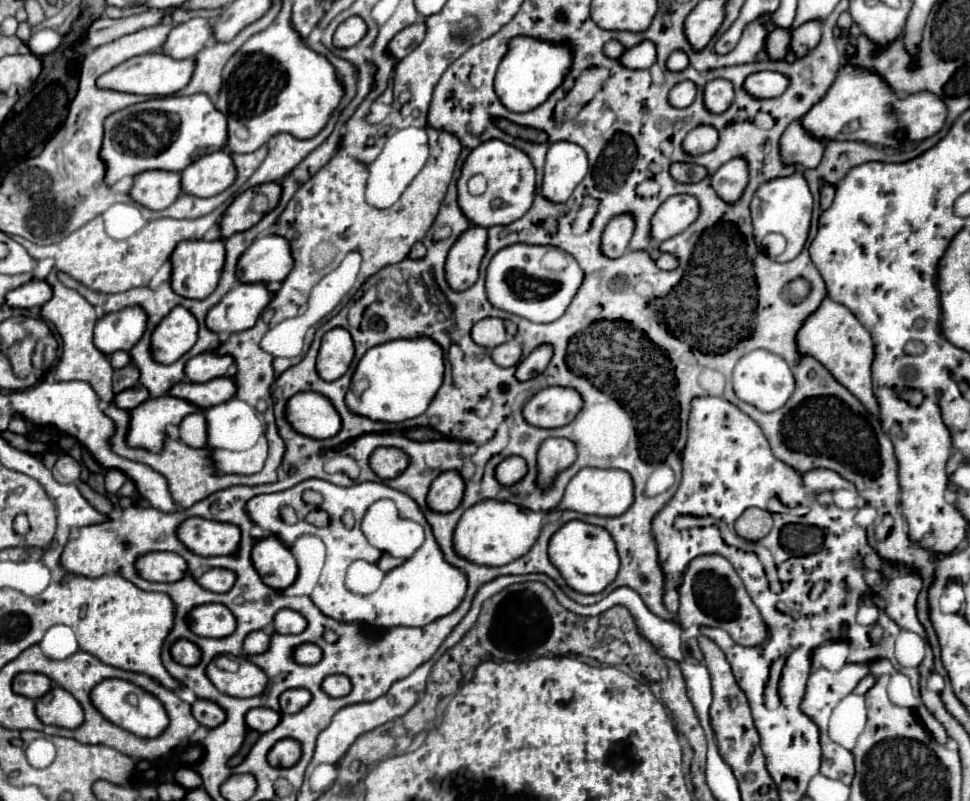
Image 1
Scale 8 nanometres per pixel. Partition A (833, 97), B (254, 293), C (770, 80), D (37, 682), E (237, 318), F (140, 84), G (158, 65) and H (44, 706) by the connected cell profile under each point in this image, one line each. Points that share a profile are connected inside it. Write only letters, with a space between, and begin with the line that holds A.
A
B E
C
D
F G
H

